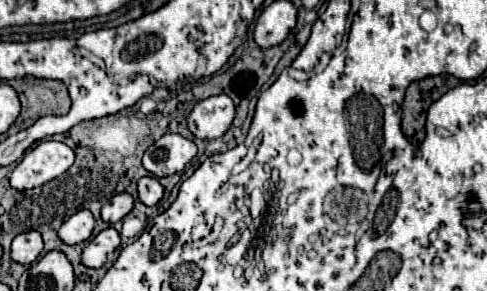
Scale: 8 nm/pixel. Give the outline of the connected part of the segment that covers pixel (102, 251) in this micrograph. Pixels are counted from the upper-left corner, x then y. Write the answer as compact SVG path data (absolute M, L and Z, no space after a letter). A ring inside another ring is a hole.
M108 227L104 231L100 231L84 249L82 253L82 265L90 267L90 269L100 269L106 261L108 255L116 251L116 247L120 247L120 235L114 227Z

